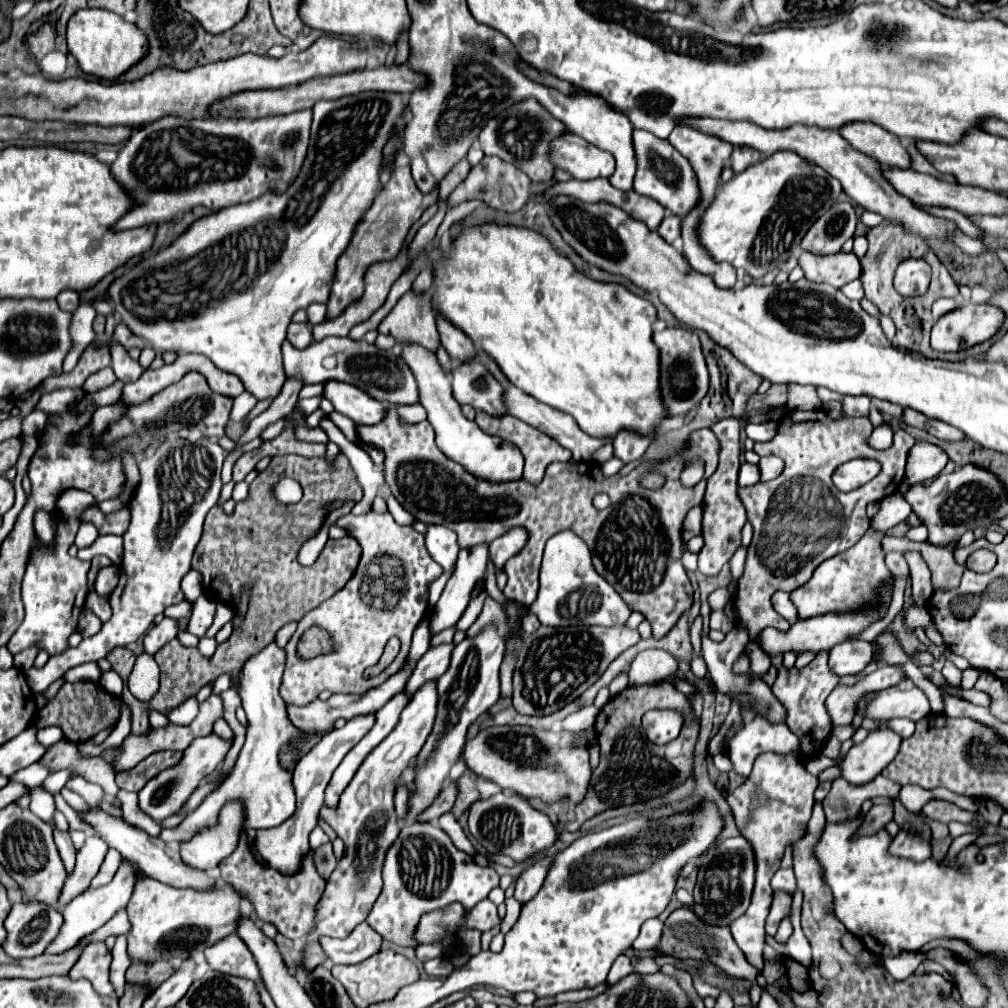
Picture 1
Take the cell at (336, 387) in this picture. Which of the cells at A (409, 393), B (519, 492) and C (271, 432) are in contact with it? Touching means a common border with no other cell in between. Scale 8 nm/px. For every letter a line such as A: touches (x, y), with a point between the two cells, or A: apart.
A: touches (357, 387)
B: touches (377, 422)
C: apart

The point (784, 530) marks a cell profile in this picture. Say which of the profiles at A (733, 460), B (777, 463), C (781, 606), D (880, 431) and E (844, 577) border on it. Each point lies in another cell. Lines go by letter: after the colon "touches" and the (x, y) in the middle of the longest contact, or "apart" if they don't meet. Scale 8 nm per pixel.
A: touches (743, 503)
B: touches (783, 466)
C: touches (777, 611)
D: touches (878, 449)
E: touches (830, 557)

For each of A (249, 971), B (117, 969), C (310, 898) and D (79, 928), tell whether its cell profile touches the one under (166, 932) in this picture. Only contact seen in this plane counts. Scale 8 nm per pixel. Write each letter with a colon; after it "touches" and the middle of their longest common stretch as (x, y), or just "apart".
A: touches (219, 940)
B: touches (127, 952)
C: touches (234, 889)
D: touches (133, 891)

